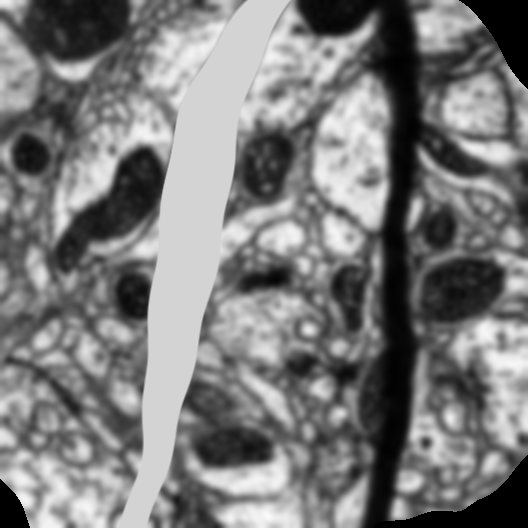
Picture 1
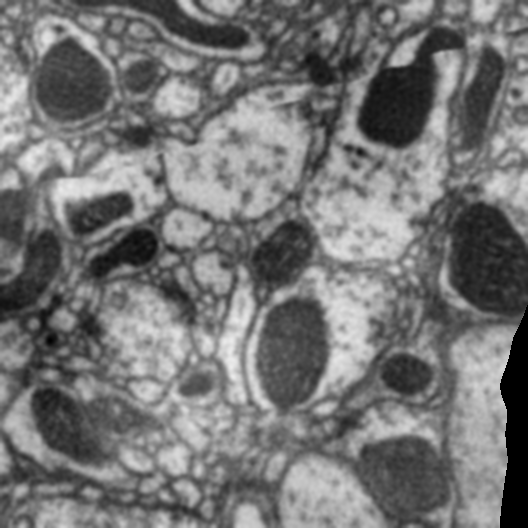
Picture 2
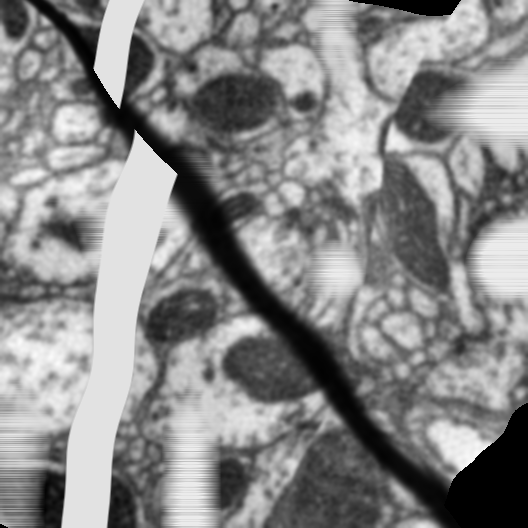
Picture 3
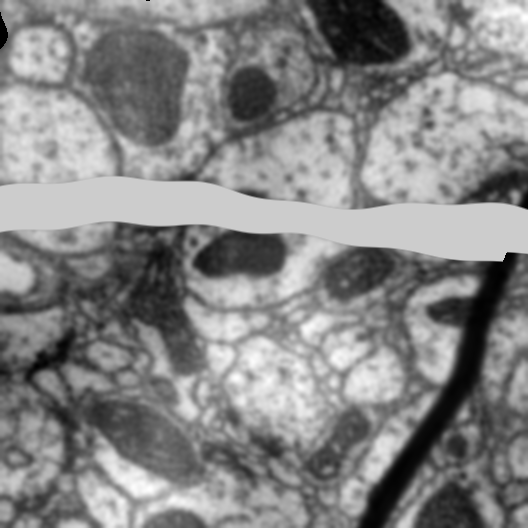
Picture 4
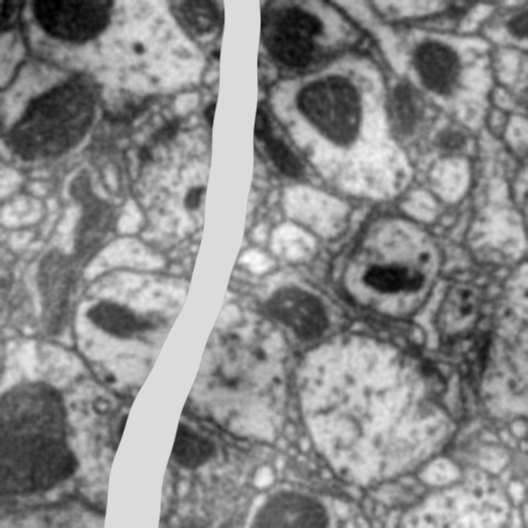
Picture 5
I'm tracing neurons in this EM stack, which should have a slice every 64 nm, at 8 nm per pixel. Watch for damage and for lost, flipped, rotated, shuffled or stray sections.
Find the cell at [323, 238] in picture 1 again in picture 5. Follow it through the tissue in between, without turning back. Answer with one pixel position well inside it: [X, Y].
[325, 211]

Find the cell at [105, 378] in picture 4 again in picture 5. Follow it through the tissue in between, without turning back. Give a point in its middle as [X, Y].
[3, 179]

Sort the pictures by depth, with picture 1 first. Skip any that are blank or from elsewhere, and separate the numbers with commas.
1, 2, 3, 4, 5

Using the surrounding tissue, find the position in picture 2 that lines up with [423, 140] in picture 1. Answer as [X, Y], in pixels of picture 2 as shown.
[221, 43]

